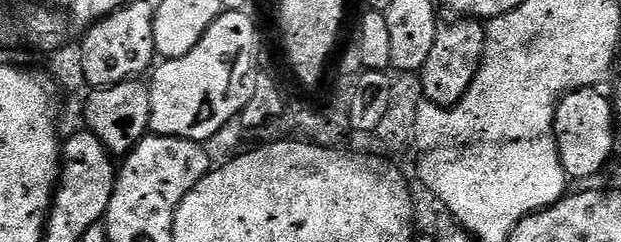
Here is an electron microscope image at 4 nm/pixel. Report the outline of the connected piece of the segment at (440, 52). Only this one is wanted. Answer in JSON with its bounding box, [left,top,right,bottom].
[419,17,486,107]

